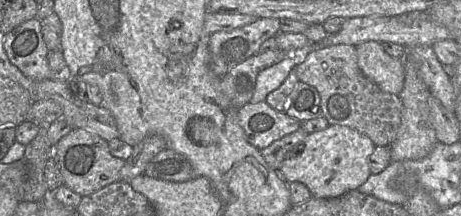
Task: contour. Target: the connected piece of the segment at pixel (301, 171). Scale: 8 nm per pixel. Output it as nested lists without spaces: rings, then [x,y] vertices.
[[[329,125],[324,130],[310,133],[282,162],[278,173],[286,183],[301,182],[312,196],[336,198],[357,190],[371,175],[369,157],[375,149],[370,138],[357,130],[340,125]]]

